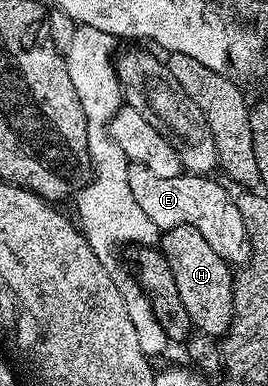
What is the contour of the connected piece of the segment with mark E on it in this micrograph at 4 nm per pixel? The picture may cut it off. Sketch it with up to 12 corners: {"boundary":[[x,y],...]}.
{"boundary":[[130,163],[131,193],[161,230],[197,228],[230,266],[252,258],[233,193],[207,175]]}

